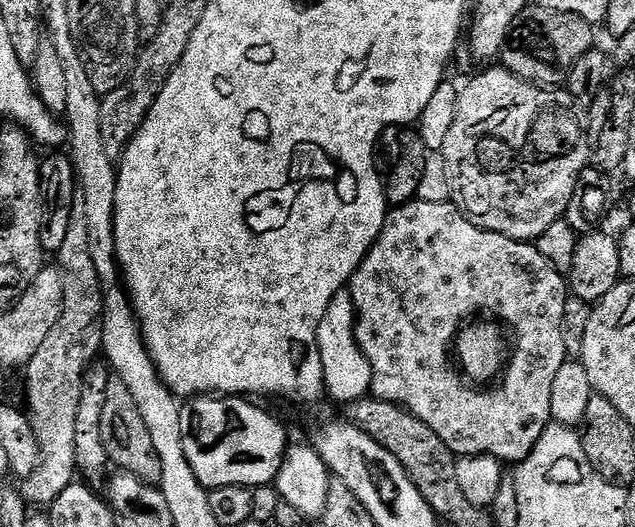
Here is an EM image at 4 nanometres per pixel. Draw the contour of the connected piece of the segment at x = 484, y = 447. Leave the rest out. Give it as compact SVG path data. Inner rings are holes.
M453 201L440 204L405 202L387 213L380 236L348 283L348 293L354 301L354 335L368 364L372 364L373 397L382 402L395 402L409 410L428 424L458 458L486 454L503 464L520 464L534 451L540 436L552 422L552 380L556 380L556 372L568 361L562 331L568 282L540 256L537 245L481 230L456 209ZM486 314L495 314L506 322L542 322L542 346L534 342L538 338L536 331L524 331L518 346L526 350L531 345L526 354L526 374L507 373L506 383L499 390L482 388L477 394L473 390L475 387L459 371L458 375L449 370L450 341L455 341L464 320L490 316Z

